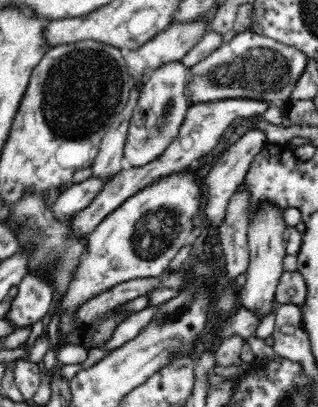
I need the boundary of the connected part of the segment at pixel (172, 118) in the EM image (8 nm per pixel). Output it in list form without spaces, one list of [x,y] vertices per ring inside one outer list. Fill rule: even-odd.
[[[181,60],[163,64],[158,70],[152,71],[142,87],[137,105],[131,114],[131,120],[124,145],[124,157],[131,164],[131,169],[145,167],[151,161],[157,161],[171,143],[175,143],[185,121],[188,102],[189,69]]]

